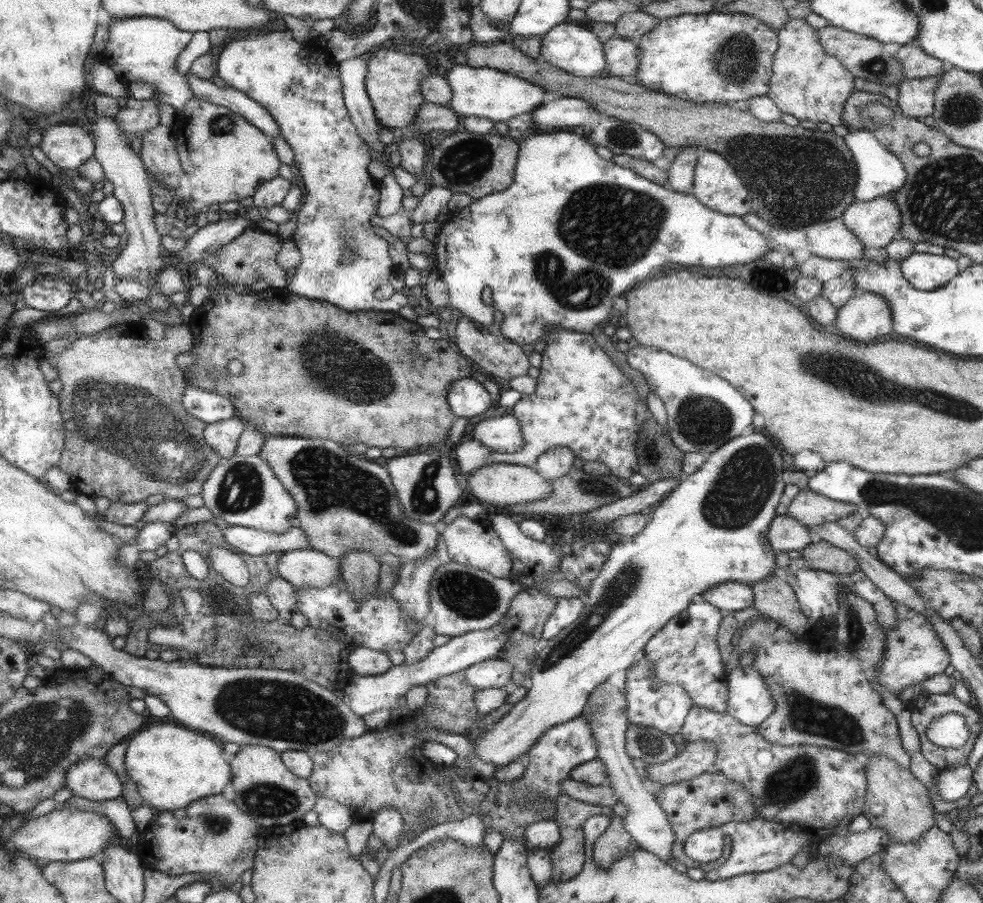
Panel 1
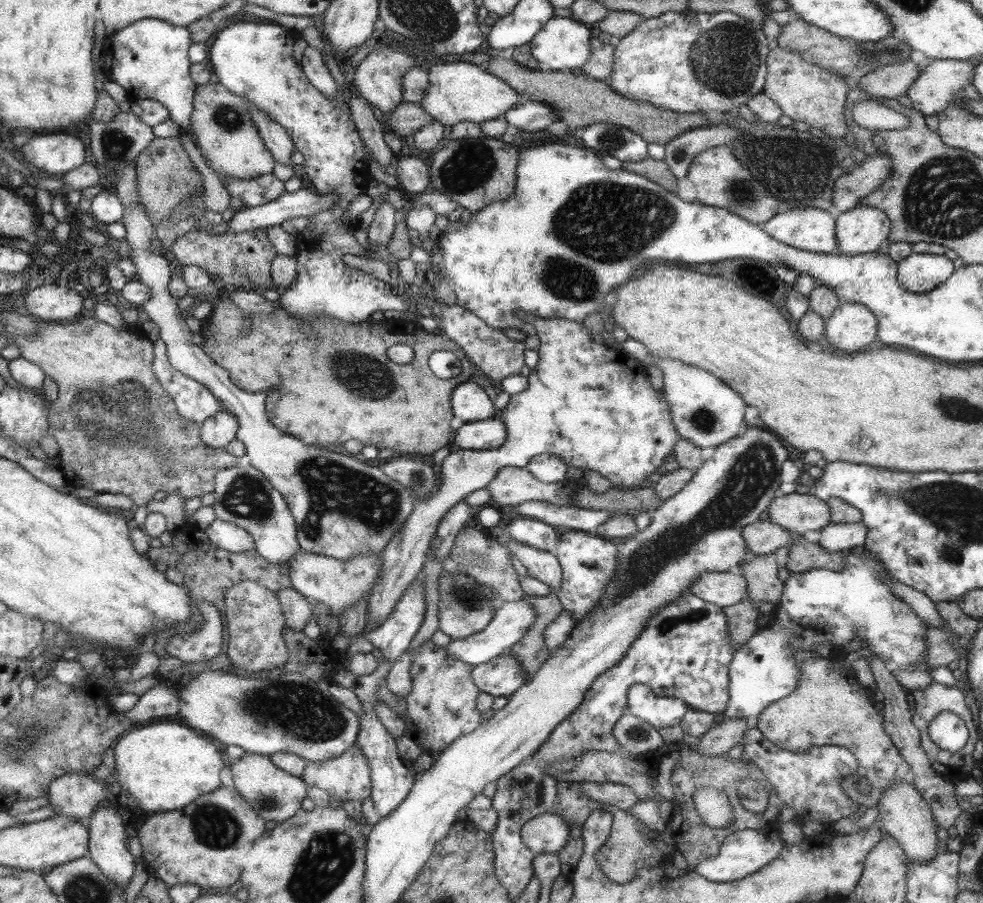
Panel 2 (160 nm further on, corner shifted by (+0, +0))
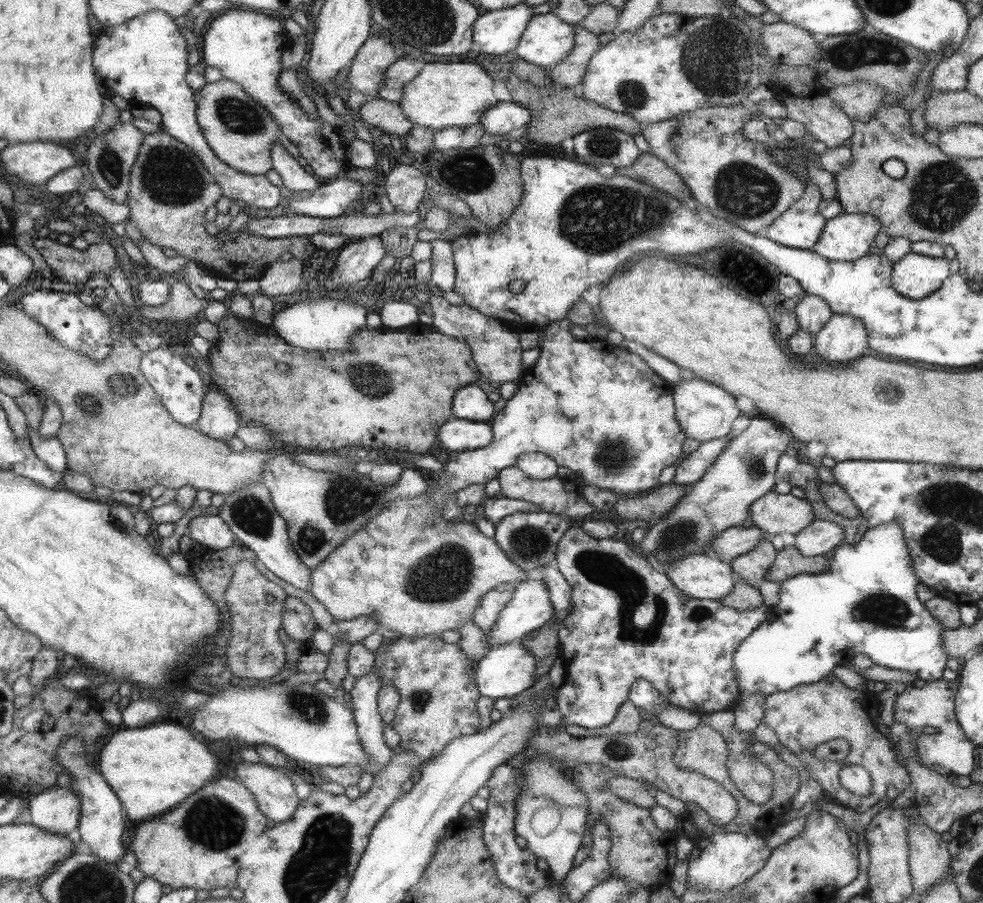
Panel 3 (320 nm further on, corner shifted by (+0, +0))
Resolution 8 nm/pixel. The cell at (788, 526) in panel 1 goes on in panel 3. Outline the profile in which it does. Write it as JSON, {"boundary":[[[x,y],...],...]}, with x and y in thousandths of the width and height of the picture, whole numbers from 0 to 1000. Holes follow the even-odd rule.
{"boundary":[[[754,581],[744,583],[729,591],[719,608],[733,618],[748,618],[772,602],[774,596],[780,596],[768,584],[756,585]]]}

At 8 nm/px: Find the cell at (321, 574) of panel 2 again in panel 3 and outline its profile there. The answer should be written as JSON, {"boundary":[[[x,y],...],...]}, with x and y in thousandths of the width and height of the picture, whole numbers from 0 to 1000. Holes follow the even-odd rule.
{"boundary":[[[433,543],[416,554],[400,554],[367,587],[341,606],[323,632],[316,635],[314,658],[341,688],[378,682],[385,691],[384,700],[397,698],[406,705],[426,707],[466,698],[482,684],[487,663],[497,653],[512,646],[529,646],[540,638],[524,627],[501,596],[491,594],[475,573],[469,578],[451,576],[438,558],[438,544]]]}

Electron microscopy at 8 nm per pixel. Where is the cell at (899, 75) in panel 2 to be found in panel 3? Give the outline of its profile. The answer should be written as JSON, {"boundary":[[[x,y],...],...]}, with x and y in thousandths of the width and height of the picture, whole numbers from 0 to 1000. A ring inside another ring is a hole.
{"boundary":[[[871,91],[866,95],[838,94],[840,105],[858,122],[858,126],[866,134],[878,137],[888,132],[895,117],[899,102],[881,91]]]}

